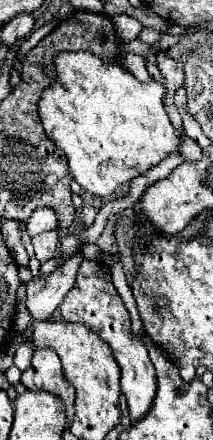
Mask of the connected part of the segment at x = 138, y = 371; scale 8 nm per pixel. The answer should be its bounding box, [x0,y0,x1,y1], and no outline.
[61,259,155,421]

